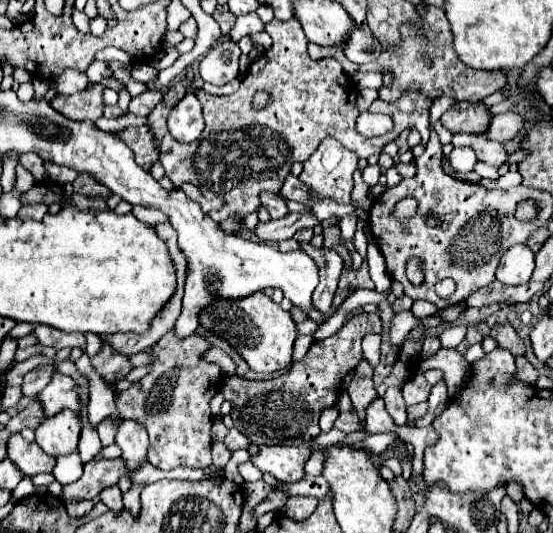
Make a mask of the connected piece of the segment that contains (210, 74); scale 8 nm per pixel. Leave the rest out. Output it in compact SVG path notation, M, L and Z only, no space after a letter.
M223 40L219 46L211 48L199 64L199 74L203 82L223 86L237 78L239 74L239 56L241 50L235 42Z

